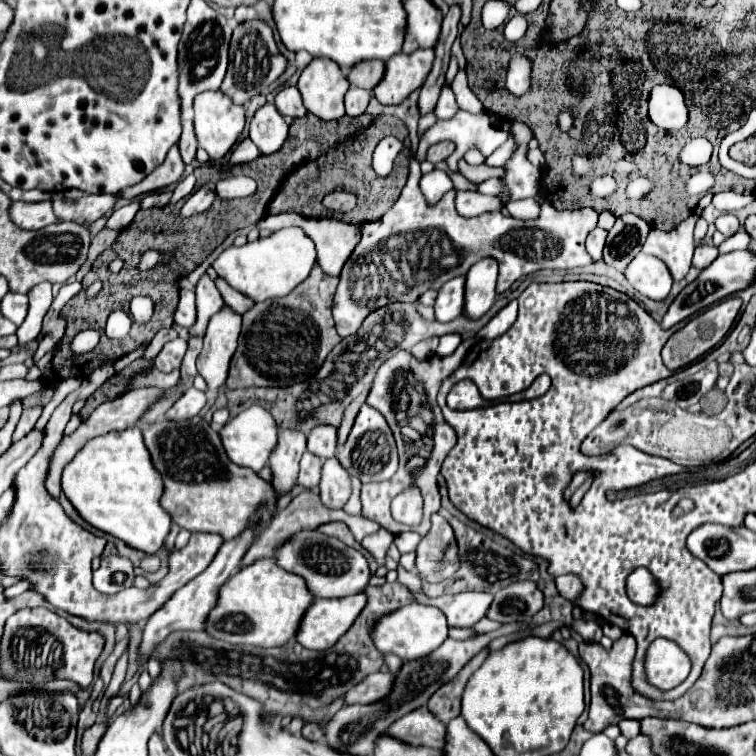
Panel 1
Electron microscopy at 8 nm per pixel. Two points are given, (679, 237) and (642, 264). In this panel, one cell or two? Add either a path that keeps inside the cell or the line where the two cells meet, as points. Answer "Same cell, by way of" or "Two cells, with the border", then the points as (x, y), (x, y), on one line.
Two cells, with the border (641, 251), (643, 253), (646, 253), (647, 255), (658, 257), (663, 263), (665, 263), (665, 265), (669, 268), (670, 274), (673, 276), (674, 282)

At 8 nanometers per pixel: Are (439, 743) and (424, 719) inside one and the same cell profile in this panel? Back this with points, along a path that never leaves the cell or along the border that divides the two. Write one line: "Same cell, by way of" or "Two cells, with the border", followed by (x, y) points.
Same cell, by way of (427, 734)

